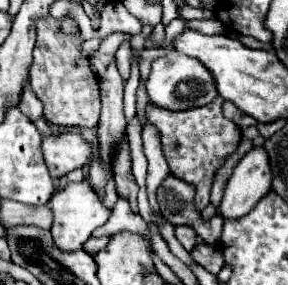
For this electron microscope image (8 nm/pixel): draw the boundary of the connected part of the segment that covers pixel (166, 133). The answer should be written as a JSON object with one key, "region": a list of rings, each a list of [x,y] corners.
{"region":[[[218,95],[218,99],[214,99],[206,107],[198,107],[198,109],[190,109],[190,111],[182,111],[182,113],[180,111],[162,111],[160,107],[154,107],[150,103],[146,107],[148,121],[152,121],[160,131],[162,151],[164,151],[164,157],[168,161],[172,175],[176,175],[178,179],[196,187],[194,207],[198,211],[202,211],[210,203],[208,201],[210,183],[214,179],[216,169],[230,153],[234,153],[234,149],[238,147],[238,143],[242,139],[240,127],[222,115],[222,103],[224,101]]]}

